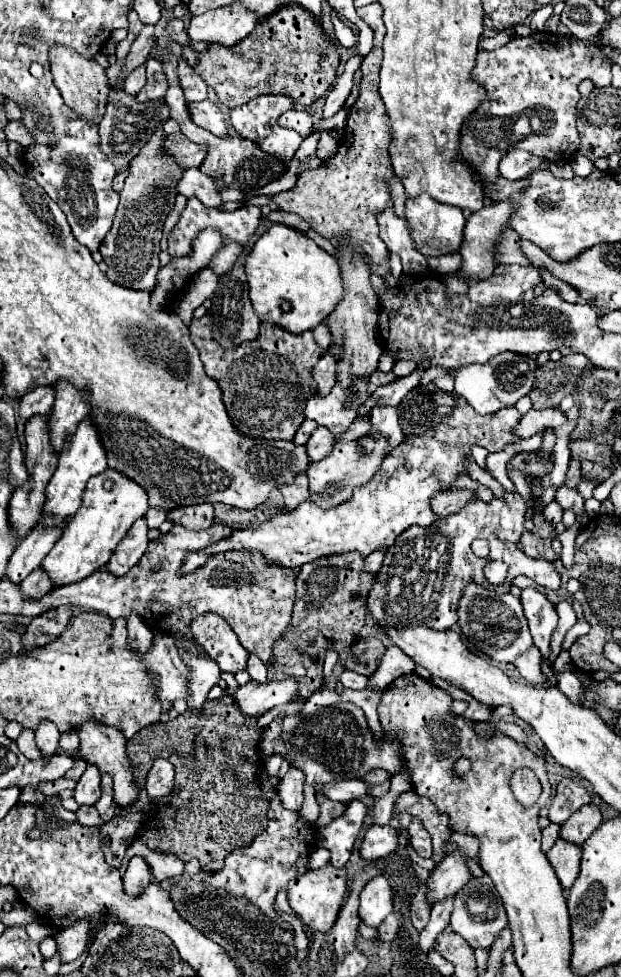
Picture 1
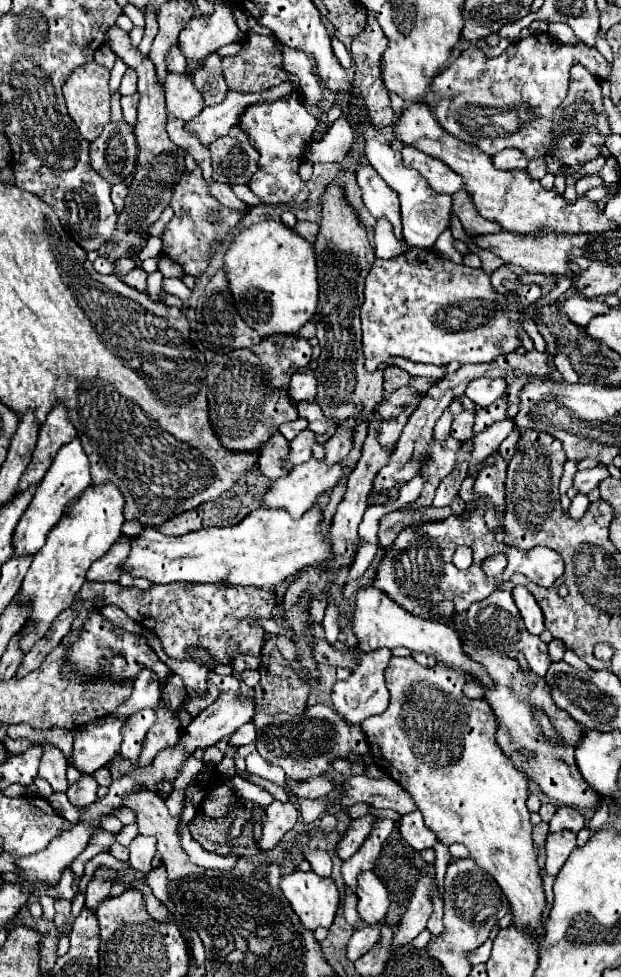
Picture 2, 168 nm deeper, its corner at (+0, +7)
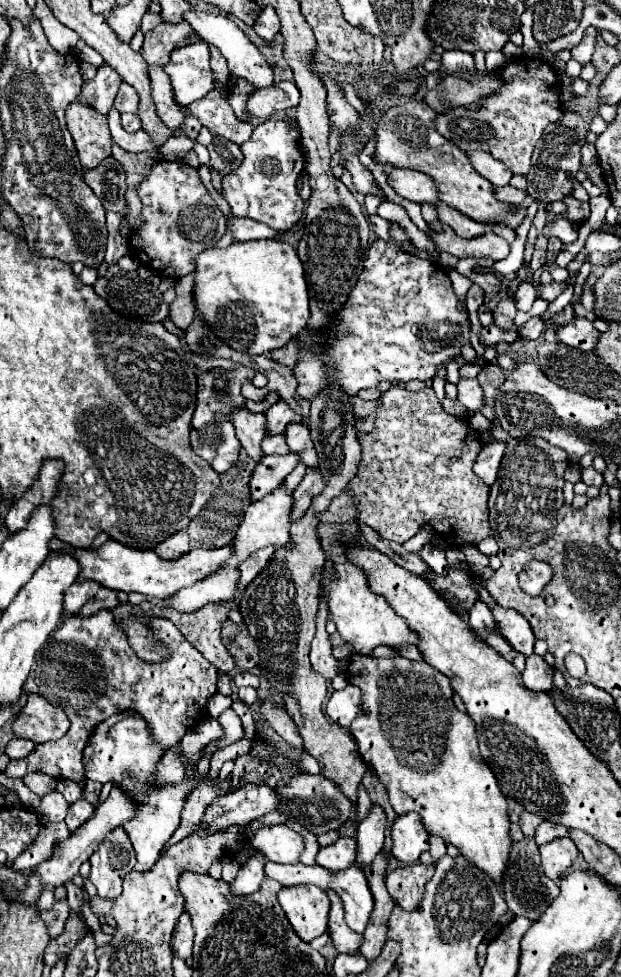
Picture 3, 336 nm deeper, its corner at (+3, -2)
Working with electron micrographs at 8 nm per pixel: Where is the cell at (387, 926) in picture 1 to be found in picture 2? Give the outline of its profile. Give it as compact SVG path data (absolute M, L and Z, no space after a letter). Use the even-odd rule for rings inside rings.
M383 921L379 923L373 923L373 925L363 925L355 931L355 935L351 937L349 945L347 945L347 957L351 961L357 961L361 955L365 955L377 941L379 941L379 935L381 935L381 929L383 929Z

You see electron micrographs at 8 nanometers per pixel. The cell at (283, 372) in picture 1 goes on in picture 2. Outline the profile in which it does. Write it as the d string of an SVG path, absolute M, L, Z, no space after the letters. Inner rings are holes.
M269 335L263 337L261 343L255 347L235 349L231 353L213 353L205 349L211 425L227 449L255 451L271 437L271 431L277 431L279 425L287 421L295 421L299 417L295 411L295 403L287 399L287 383L291 381L291 375L297 369L305 369L311 363L311 355L313 355L313 347L309 345L307 339L299 335Z

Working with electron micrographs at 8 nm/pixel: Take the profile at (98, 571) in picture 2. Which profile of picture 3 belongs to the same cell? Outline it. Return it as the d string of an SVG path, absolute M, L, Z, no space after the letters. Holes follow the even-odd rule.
M86 580L86 582L76 582L68 592L64 592L64 612L66 614L76 614L80 608L100 590L100 584Z

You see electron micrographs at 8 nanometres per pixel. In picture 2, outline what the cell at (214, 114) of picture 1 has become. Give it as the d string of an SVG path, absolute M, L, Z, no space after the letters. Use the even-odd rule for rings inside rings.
M169 73L165 83L165 99L169 115L181 121L191 121L203 111L203 97L195 89L189 75Z

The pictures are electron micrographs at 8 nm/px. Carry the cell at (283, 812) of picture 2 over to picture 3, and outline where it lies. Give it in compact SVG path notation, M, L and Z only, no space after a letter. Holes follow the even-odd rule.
M256 852L256 856L252 856L238 872L238 876L234 878L234 882L230 884L230 892L234 896L248 896L252 892L256 892L260 888L260 882L264 878L264 858L260 852Z

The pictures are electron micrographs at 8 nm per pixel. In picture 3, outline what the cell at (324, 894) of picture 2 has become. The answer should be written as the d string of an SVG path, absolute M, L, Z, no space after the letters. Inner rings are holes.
M316 886L282 888L278 892L278 904L300 940L310 942L328 930L330 900L324 890Z

